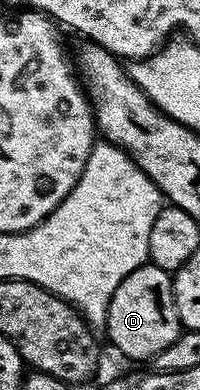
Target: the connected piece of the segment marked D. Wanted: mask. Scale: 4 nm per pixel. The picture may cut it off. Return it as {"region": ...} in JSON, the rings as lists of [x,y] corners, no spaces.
{"region":[[[149,261],[133,269],[133,273],[129,273],[129,277],[117,285],[117,293],[113,293],[113,301],[109,301],[105,334],[111,338],[112,345],[127,359],[151,361],[169,349],[180,333],[172,276],[165,269],[154,267]]]}

